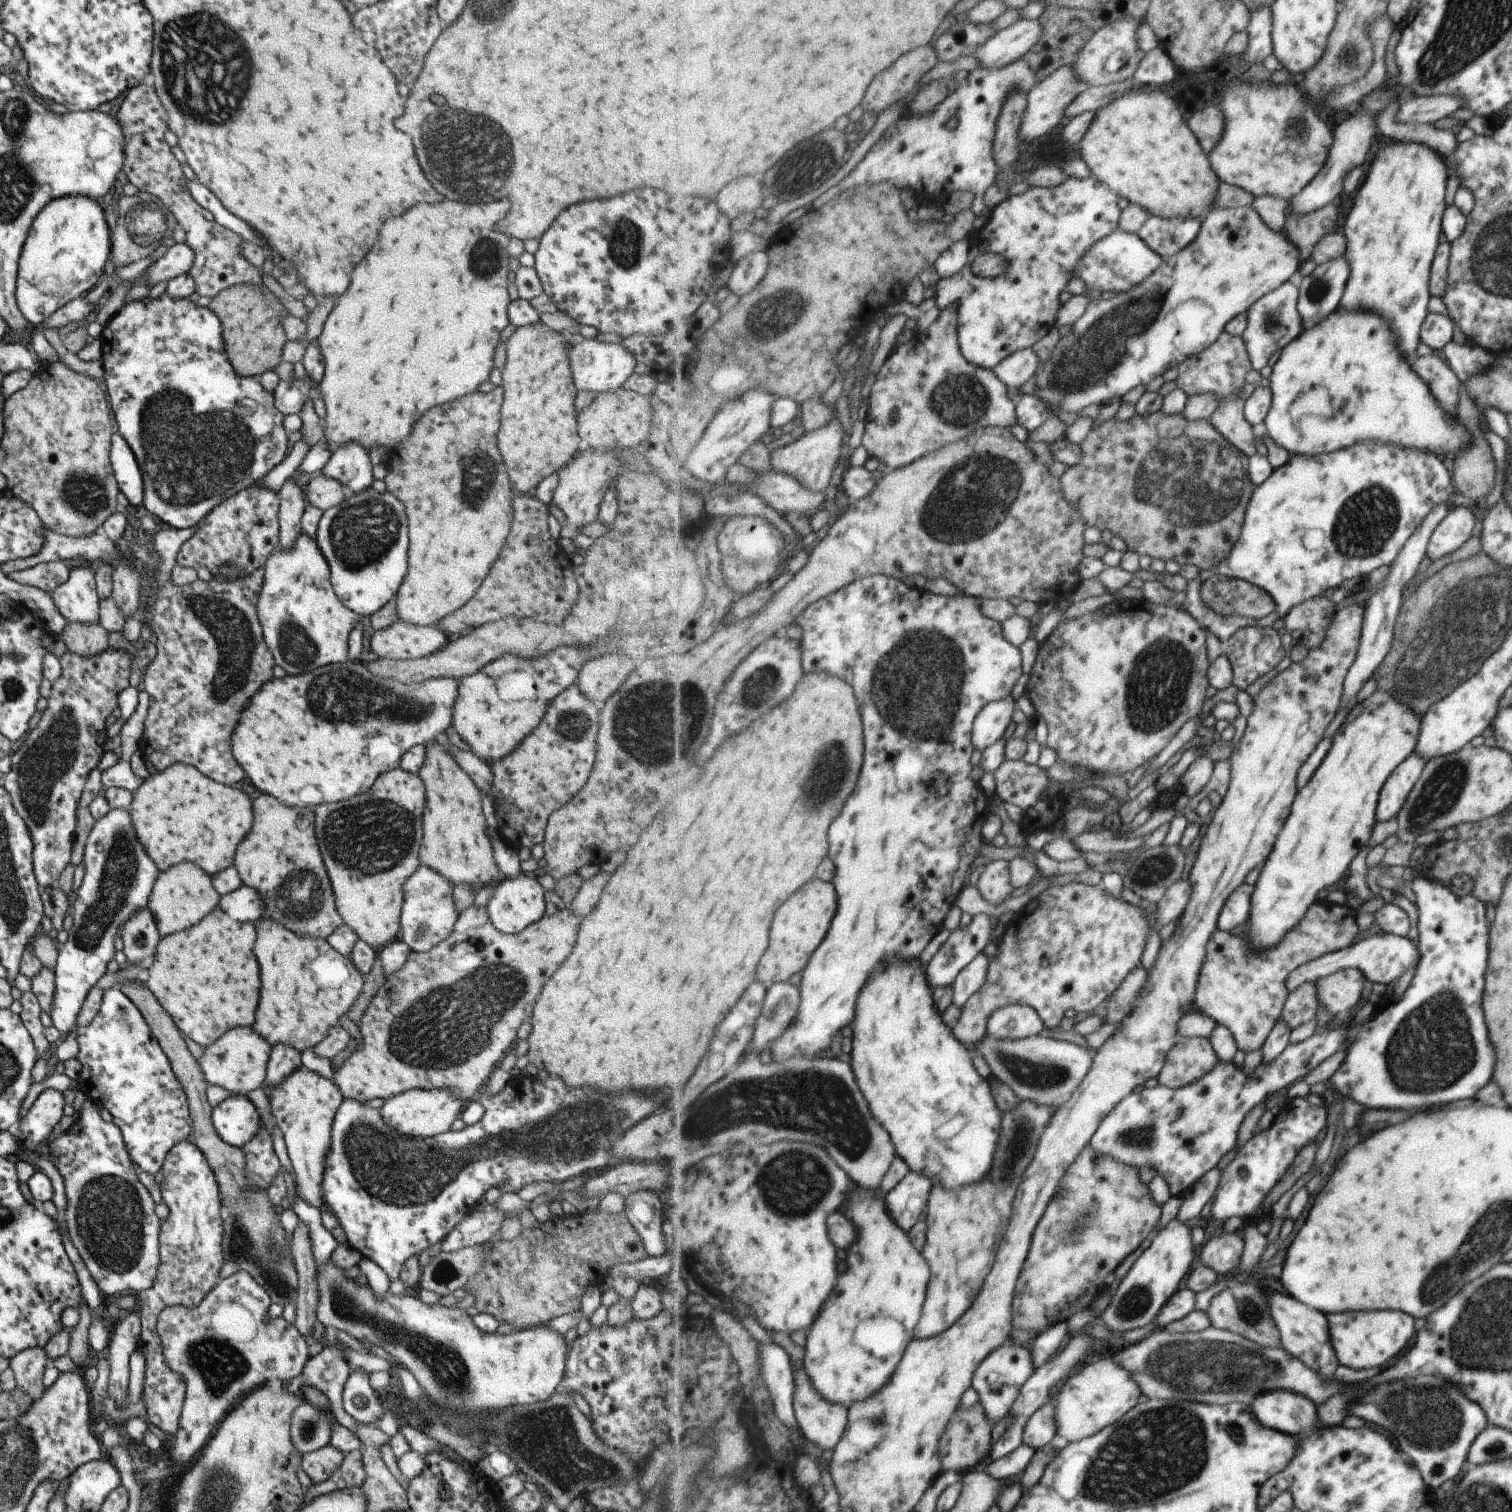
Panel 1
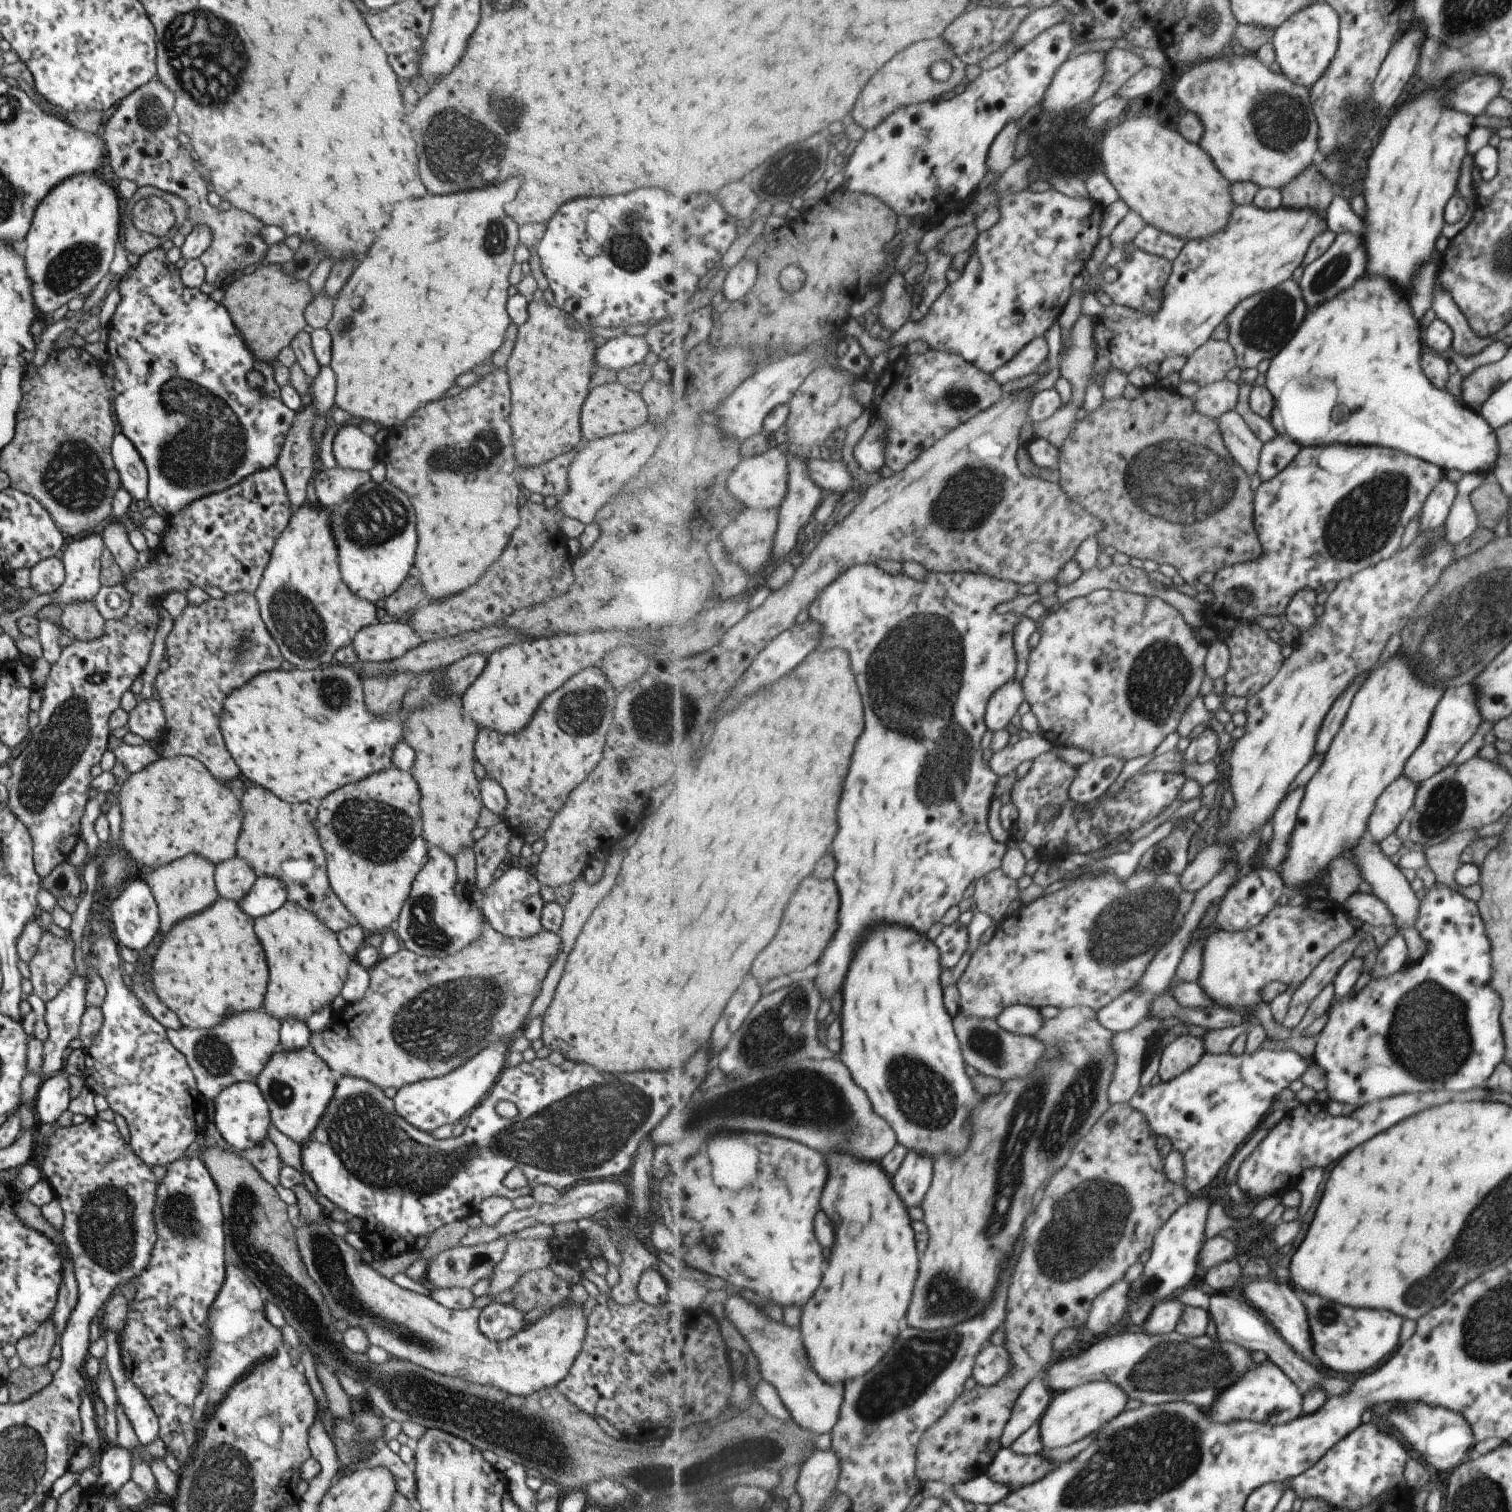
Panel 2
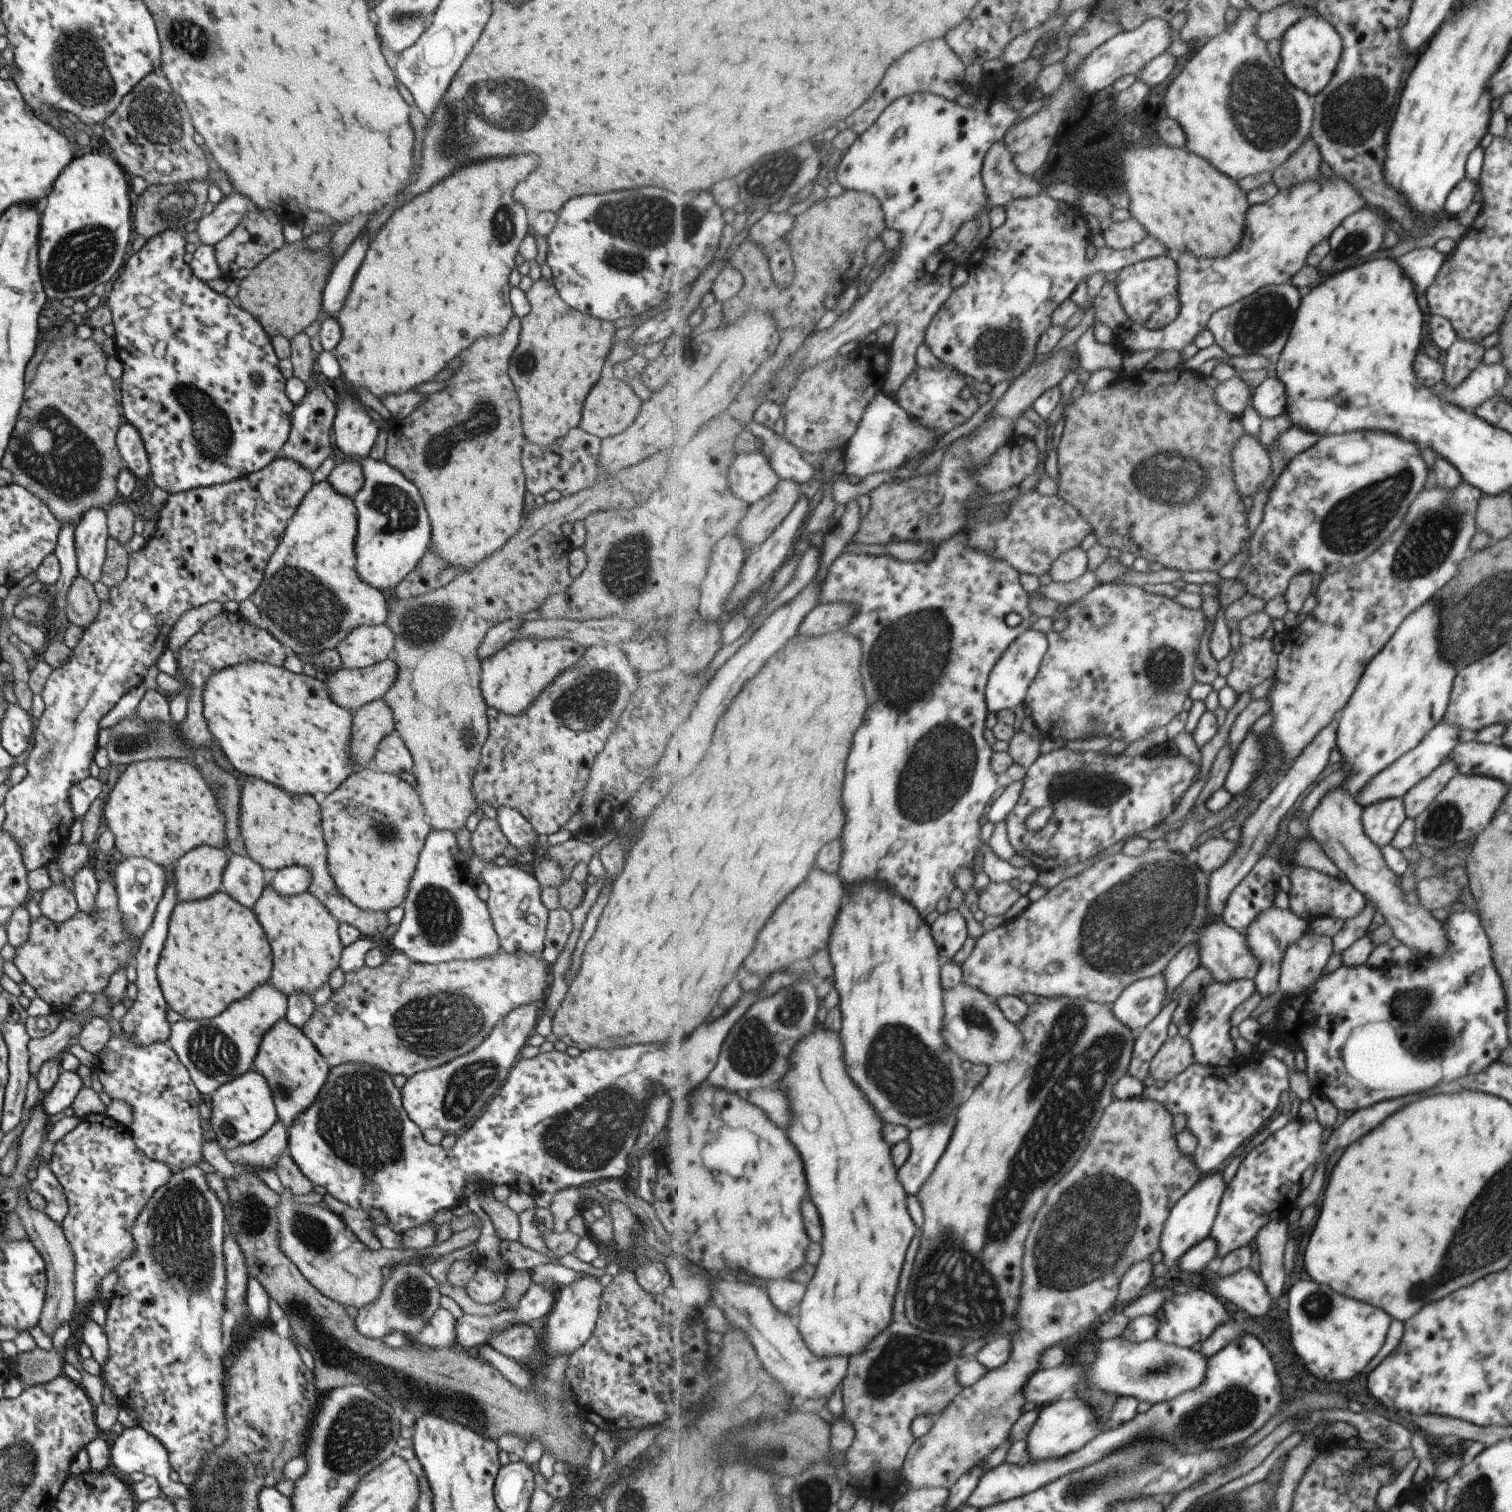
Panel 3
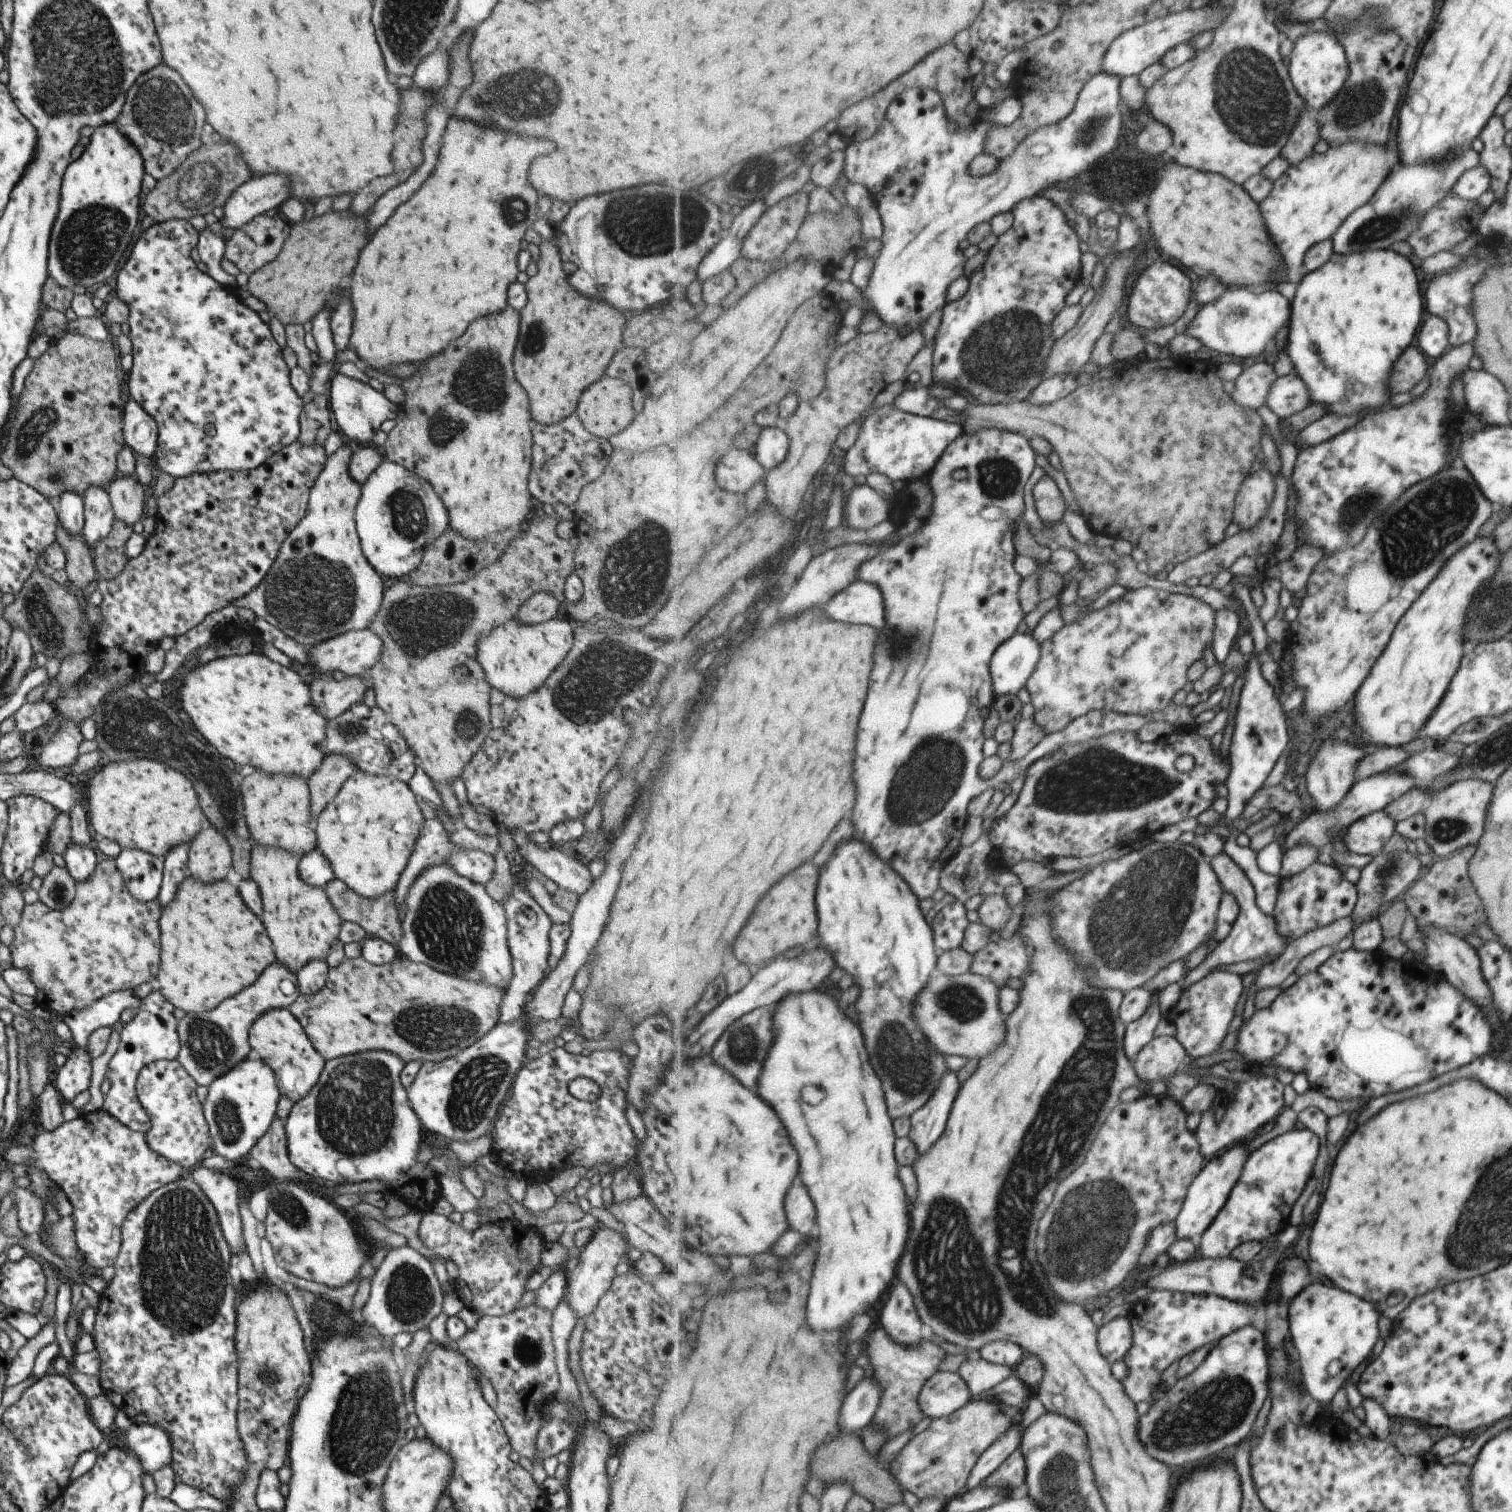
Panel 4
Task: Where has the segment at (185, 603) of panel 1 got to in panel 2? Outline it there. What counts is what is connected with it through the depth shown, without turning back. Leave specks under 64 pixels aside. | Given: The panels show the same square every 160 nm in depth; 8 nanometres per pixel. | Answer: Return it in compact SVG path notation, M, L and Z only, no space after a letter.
M243 590L235 594L224 594L222 599L209 598L197 606L186 604L183 611L173 619L173 628L165 638L163 657L168 667L163 672L159 672L152 683L153 696L159 700L165 718L161 739L163 748L159 757L193 758L201 762L212 778L222 785L227 780L235 778L240 772L225 749L219 730L219 714L225 696L231 690L243 686L255 674L280 670L279 665L284 661L279 648L267 633L258 610L254 594Z

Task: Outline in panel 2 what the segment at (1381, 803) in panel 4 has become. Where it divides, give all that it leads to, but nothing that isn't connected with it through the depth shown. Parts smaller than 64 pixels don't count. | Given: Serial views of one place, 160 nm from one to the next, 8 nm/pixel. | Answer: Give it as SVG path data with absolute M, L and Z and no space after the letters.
M1469 682L1467 685L1456 685L1442 693L1440 702L1437 702L1433 710L1432 719L1428 725L1428 731L1424 735L1424 741L1415 753L1405 762L1402 776L1409 778L1418 786L1421 782L1428 781L1433 774L1445 769L1453 761L1453 756L1461 750L1461 746L1475 734L1481 724L1481 710L1475 684Z

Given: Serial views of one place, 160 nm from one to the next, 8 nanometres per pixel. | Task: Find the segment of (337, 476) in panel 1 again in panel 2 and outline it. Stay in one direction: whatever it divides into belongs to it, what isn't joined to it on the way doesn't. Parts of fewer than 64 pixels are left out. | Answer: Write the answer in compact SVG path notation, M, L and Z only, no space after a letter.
M339 426L331 453L335 467L369 472L377 462L378 445L359 426Z

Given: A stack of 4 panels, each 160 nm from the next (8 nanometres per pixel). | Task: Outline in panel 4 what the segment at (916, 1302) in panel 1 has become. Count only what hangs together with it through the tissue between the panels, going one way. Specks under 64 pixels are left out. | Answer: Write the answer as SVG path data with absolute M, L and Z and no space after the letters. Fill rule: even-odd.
M811 990L785 996L775 1010L773 1024L777 1040L765 1058L759 1090L777 1106L777 1114L781 1114L781 1120L789 1126L793 1144L801 1150L801 1178L819 1210L821 1258L817 1260L813 1294L809 1298L809 1322L813 1322L817 1330L837 1330L851 1324L861 1310L871 1308L869 1304L881 1302L897 1274L909 1240L909 1202L903 1182L899 1180L899 1164L893 1148L897 1136L887 1112L883 1084L869 1062L863 1032L829 992ZM817 1084L827 1088L827 1096L819 1104L809 1104L803 1092L807 1086Z

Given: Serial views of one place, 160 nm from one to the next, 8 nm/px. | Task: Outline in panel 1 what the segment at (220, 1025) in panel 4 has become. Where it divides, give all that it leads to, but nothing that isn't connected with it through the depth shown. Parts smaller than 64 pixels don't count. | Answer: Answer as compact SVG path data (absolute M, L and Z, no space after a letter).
M233 1028L227 1030L215 1042L202 1048L201 1056L197 1060L197 1066L201 1068L201 1074L207 1085L219 1086L233 1095L245 1095L251 1090L261 1087L265 1079L267 1060L269 1059L270 1046L257 1036L251 1028Z

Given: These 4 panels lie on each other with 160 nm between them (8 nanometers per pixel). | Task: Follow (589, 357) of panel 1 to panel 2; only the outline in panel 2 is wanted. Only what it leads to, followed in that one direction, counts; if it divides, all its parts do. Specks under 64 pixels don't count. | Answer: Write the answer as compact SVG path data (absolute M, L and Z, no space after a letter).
M620 335L607 339L604 344L593 350L595 368L619 372L621 368L641 363L649 353L644 335Z

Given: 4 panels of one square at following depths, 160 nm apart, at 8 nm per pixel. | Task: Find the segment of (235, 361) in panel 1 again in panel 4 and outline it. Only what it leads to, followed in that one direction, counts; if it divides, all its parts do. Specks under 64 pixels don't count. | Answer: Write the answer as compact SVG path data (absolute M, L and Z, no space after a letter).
M331 209L325 211L325 213L319 216L312 217L310 220L303 219L298 223L292 223L290 226L289 234L287 235L287 238L285 239L285 242L283 243L279 254L270 263L264 264L260 269L257 269L251 274L248 274L248 281L245 288L248 290L249 294L252 294L255 298L257 298L257 300L260 300L263 302L263 304L265 304L266 310L268 311L268 313L264 315L265 318L273 316L277 318L277 320L279 320L283 326L285 326L287 323L302 325L304 322L307 322L307 320L312 320L314 316L320 311L320 309L324 306L326 296L331 291L334 291L335 289L341 287L352 276L352 270L354 269L355 262L357 260L357 252L359 252L359 250L361 250L361 246L365 246L365 242L367 242L367 240L365 240L365 234L367 234L365 214L359 214L359 216L357 216L357 214L351 214L351 212L347 212L347 210L345 210L345 212L337 212Z

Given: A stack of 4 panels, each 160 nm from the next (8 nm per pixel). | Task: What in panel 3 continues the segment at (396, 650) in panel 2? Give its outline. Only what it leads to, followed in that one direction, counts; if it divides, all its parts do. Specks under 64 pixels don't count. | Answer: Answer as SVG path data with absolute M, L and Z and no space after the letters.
M384 625L357 626L343 638L338 650L341 665L347 669L364 668L386 660L392 655L395 634Z

